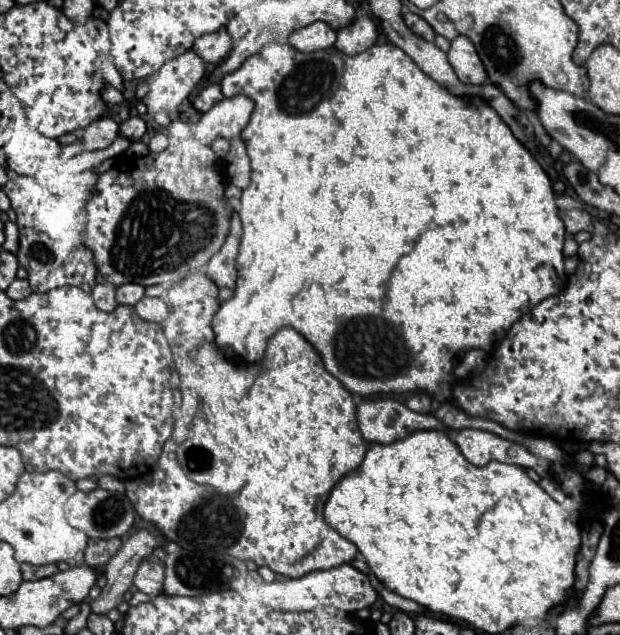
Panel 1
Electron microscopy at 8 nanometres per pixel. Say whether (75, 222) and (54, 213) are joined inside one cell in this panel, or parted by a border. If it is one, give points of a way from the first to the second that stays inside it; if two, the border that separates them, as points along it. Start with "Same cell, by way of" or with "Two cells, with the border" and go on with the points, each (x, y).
Same cell, by way of (64, 221)

